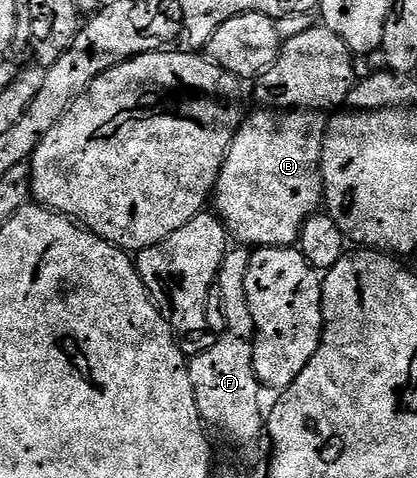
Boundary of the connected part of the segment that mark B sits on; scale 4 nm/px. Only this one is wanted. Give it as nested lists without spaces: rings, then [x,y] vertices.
[[[313,25],[310,29],[306,29],[306,33],[298,33],[298,37],[290,37],[283,40],[280,48],[280,56],[267,67],[263,75],[255,80],[257,111],[249,119],[247,116],[241,122],[239,129],[236,130],[236,136],[232,138],[232,144],[226,153],[224,164],[216,178],[216,189],[214,192],[214,203],[216,199],[215,214],[219,215],[220,220],[224,222],[224,227],[228,231],[229,236],[237,244],[249,249],[293,246],[299,240],[302,225],[311,215],[315,215],[321,210],[324,202],[324,178],[320,172],[320,158],[322,157],[322,149],[324,148],[324,132],[328,129],[330,116],[347,100],[348,93],[354,86],[352,62],[354,62],[354,56],[349,51],[348,46],[342,41],[342,37],[338,37],[338,33],[334,33],[329,27],[323,25]]]

